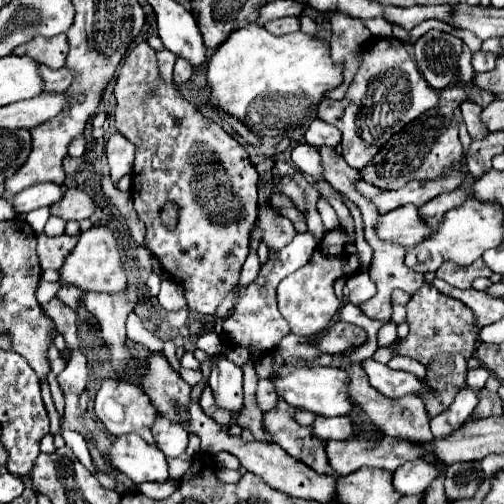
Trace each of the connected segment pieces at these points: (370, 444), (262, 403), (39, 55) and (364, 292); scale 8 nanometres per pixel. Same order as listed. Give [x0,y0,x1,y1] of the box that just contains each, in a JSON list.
[[325,437,423,477],[256,379,277,412],[13,35,69,69],[346,273,377,305]]

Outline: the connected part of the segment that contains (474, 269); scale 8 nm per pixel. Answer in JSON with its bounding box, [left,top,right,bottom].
[437,259,491,289]

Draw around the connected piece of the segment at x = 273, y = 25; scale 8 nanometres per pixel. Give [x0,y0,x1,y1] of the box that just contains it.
[265,17,299,35]

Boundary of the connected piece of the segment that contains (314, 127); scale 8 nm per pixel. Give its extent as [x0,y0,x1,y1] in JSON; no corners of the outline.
[305,117,341,147]

